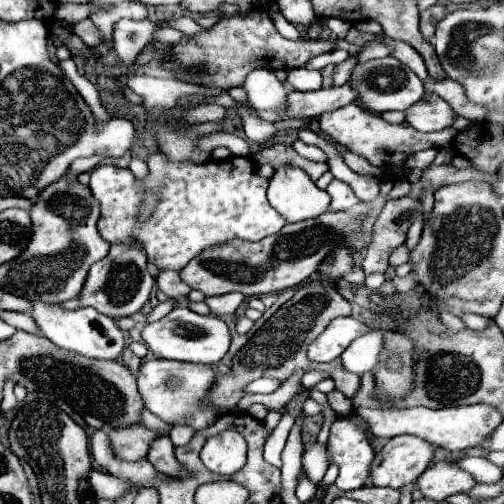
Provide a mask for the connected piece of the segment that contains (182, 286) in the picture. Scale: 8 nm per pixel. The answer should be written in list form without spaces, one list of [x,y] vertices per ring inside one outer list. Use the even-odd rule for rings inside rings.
[[[161,269],[157,275],[157,287],[171,299],[187,297],[191,291],[191,287],[181,279],[179,271],[175,271],[175,269]]]

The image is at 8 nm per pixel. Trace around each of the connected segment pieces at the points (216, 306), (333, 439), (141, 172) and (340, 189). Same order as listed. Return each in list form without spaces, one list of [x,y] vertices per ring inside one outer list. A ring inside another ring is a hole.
[[[227,293],[227,295],[219,295],[219,297],[207,297],[205,303],[209,305],[211,313],[215,313],[215,315],[225,315],[225,313],[233,315],[243,299],[245,297],[241,293]]]
[[[337,419],[329,435],[329,463],[339,467],[335,485],[341,491],[353,491],[367,483],[369,465],[375,457],[371,447],[363,447],[363,429],[351,419]]]
[[[133,157],[133,159],[131,159],[129,169],[131,169],[131,173],[133,173],[139,181],[143,181],[143,177],[147,177],[147,163],[145,163],[143,159],[139,159],[139,157]]]
[[[331,181],[325,191],[331,197],[331,205],[329,205],[331,211],[345,211],[345,209],[349,209],[357,201],[353,191],[349,189],[349,185],[345,185],[341,181]]]

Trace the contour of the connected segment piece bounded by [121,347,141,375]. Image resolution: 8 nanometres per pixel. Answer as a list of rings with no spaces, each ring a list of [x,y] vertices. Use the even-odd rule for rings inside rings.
[[[129,347],[123,351],[123,357],[121,357],[121,359],[123,359],[123,365],[125,365],[125,367],[129,367],[129,369],[131,369],[131,373],[135,375],[135,373],[137,373],[137,369],[139,369],[139,365],[141,365],[141,359],[139,359],[137,355],[133,355]]]

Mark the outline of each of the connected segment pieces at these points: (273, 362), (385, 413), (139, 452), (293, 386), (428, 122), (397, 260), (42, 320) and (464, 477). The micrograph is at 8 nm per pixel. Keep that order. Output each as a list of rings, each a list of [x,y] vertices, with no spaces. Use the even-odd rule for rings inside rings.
[[[309,285],[309,287],[301,287],[285,305],[281,305],[269,319],[267,323],[247,341],[247,345],[233,357],[231,363],[231,371],[229,375],[217,375],[207,401],[209,405],[215,405],[223,411],[229,411],[237,405],[237,401],[243,397],[243,387],[247,383],[251,383],[253,379],[259,377],[271,377],[277,381],[285,381],[295,369],[325,369],[331,373],[331,379],[335,381],[337,391],[341,391],[345,397],[355,397],[355,393],[359,391],[361,385],[361,377],[355,373],[349,373],[341,359],[335,359],[331,363],[313,363],[307,359],[307,345],[317,339],[325,327],[331,323],[331,319],[341,317],[341,315],[349,315],[351,313],[351,305],[347,299],[343,299],[337,289],[333,285]]]
[[[467,405],[467,407],[447,407],[447,409],[375,409],[375,407],[353,407],[353,415],[367,423],[369,433],[375,437],[397,437],[401,433],[417,435],[431,445],[439,445],[447,451],[465,451],[471,447],[481,447],[485,439],[501,425],[503,417],[495,407],[489,405]]]
[[[143,423],[109,431],[109,439],[111,439],[111,447],[115,455],[125,461],[137,461],[147,457],[147,449],[151,447],[151,441],[155,437],[157,433],[147,429]]]
[[[299,371],[299,373],[293,373],[277,391],[269,393],[269,395],[245,395],[241,401],[239,401],[239,409],[241,411],[247,411],[253,403],[261,403],[265,405],[269,411],[279,411],[283,409],[299,391],[301,391],[301,377],[303,377],[305,371]]]
[[[429,79],[423,81],[423,85],[425,85],[425,97],[423,101],[417,101],[415,105],[411,105],[411,109],[405,111],[405,123],[423,133],[451,127],[455,117],[453,109],[449,107],[447,101],[443,101],[437,93],[431,91]]]
[[[399,245],[399,247],[393,249],[391,255],[389,255],[389,265],[393,268],[401,265],[401,263],[407,263],[407,261],[409,261],[409,251],[407,251],[405,245]]]
[[[35,301],[31,309],[31,317],[37,323],[41,335],[45,335],[49,341],[53,341],[57,347],[71,349],[75,353],[81,353],[85,357],[93,359],[117,359],[121,351],[125,349],[125,337],[123,331],[117,327],[117,323],[99,313],[93,307],[83,307],[83,309],[63,309],[57,303],[45,303],[45,301]]]
[[[437,461],[433,467],[429,467],[417,479],[417,485],[419,485],[421,493],[427,499],[443,501],[443,499],[447,499],[453,493],[471,491],[477,485],[477,481],[465,469],[459,469],[457,463]]]

